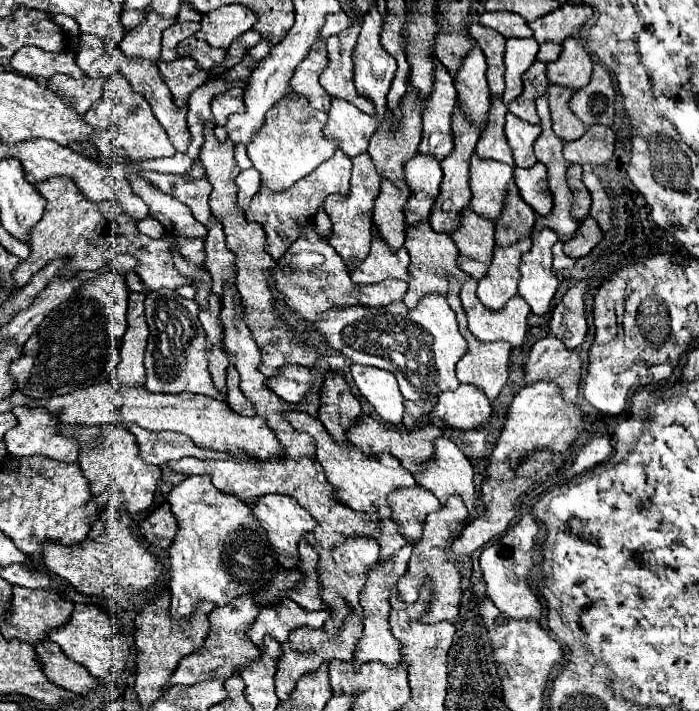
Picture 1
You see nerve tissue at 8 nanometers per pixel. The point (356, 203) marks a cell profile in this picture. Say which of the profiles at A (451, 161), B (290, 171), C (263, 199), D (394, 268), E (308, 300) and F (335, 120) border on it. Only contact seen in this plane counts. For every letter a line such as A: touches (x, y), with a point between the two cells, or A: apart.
A: apart
B: apart
C: touches (349, 187)
D: touches (369, 249)
E: touches (339, 256)
F: touches (359, 155)

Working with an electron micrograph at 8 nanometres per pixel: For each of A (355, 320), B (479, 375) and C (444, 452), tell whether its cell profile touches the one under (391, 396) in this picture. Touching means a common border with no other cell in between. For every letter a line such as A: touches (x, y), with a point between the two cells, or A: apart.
A: touches (385, 370)
B: apart
C: apart

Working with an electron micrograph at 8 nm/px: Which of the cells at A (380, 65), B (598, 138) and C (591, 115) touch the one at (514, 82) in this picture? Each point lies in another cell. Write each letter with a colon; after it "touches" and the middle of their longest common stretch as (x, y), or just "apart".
A: apart
B: apart
C: apart

